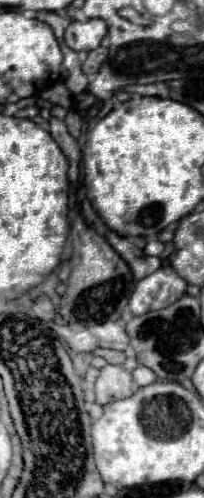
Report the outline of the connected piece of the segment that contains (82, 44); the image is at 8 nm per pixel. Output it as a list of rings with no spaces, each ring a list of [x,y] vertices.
[[[87,20],[87,22],[71,22],[65,30],[65,44],[75,52],[89,52],[99,48],[103,36],[107,34],[107,24],[103,20]]]

